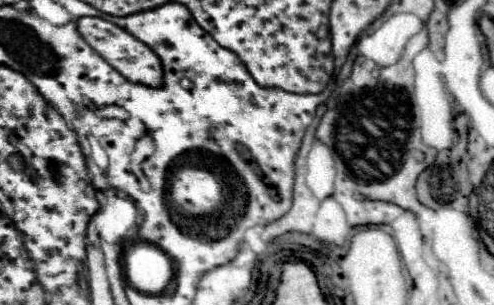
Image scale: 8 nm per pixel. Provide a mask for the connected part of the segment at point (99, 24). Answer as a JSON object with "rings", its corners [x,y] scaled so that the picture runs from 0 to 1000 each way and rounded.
{"rings":[[[168,52],[156,66],[156,98],[172,125],[172,138],[204,177],[237,236],[245,236],[257,262],[298,275],[298,282],[322,282],[326,275],[326,197],[310,177],[306,157],[298,157],[289,138],[245,98],[241,85],[209,66],[209,59],[188,59],[188,52]]]}

